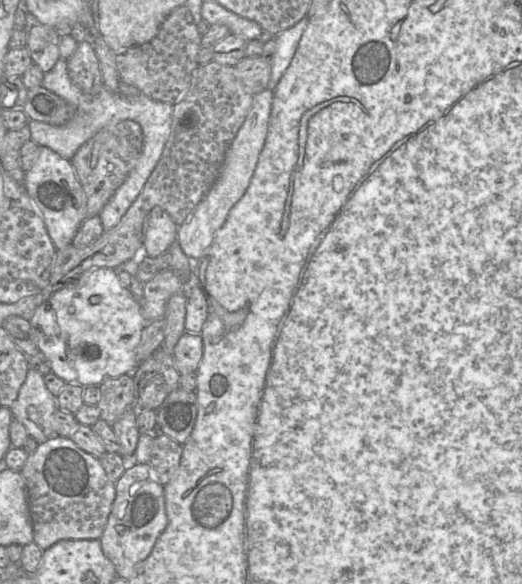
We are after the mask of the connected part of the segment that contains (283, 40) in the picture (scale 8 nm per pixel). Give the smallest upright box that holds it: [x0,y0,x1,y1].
[267,16,309,91]

